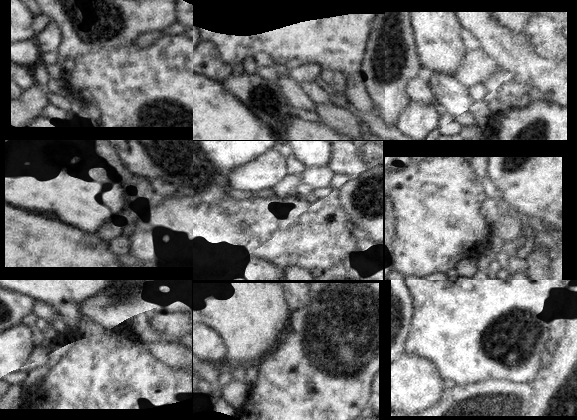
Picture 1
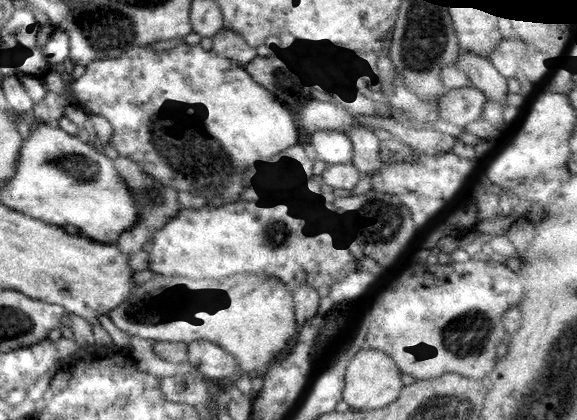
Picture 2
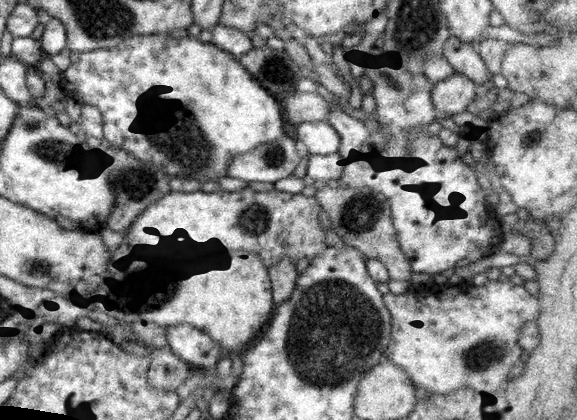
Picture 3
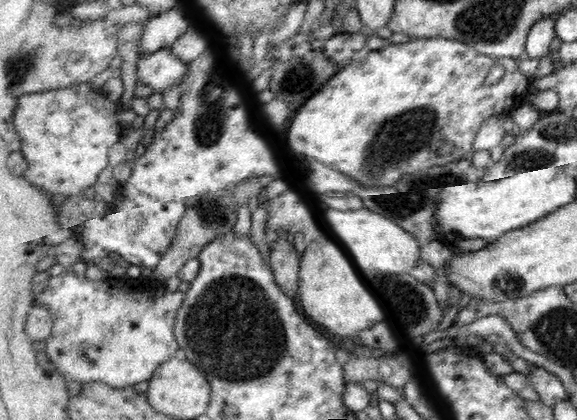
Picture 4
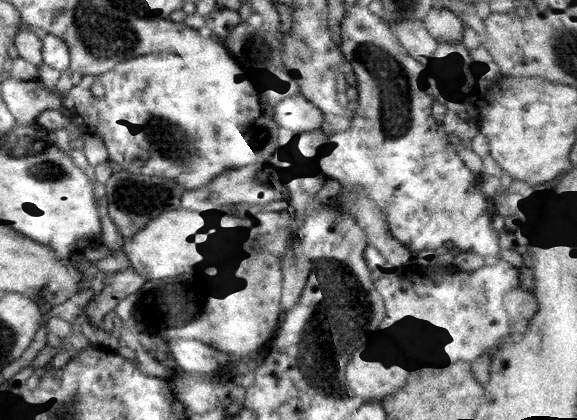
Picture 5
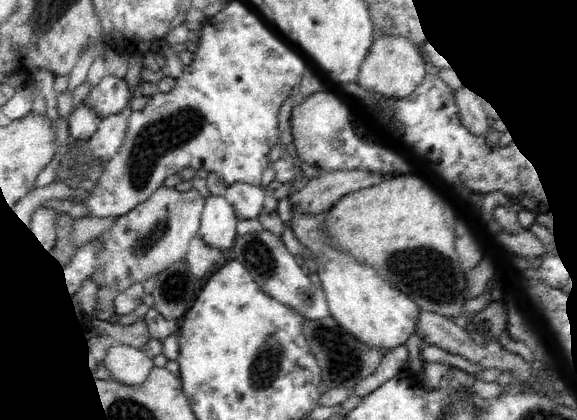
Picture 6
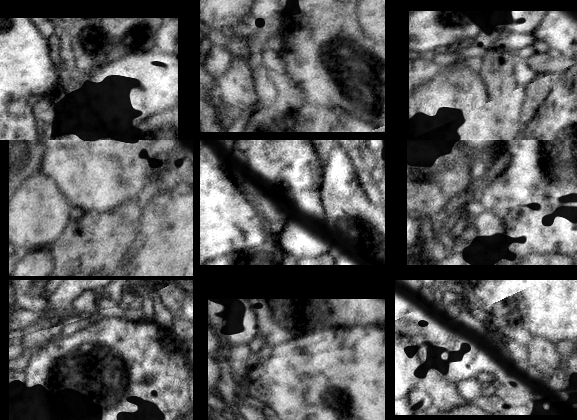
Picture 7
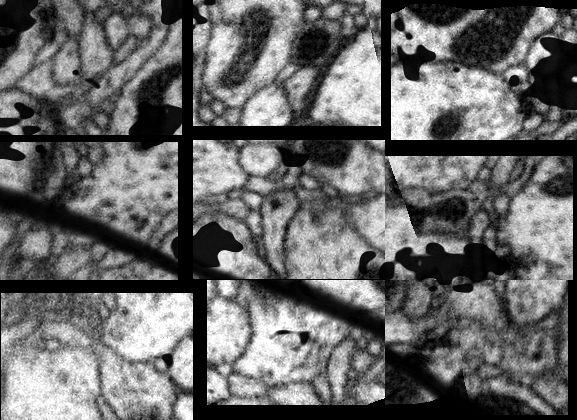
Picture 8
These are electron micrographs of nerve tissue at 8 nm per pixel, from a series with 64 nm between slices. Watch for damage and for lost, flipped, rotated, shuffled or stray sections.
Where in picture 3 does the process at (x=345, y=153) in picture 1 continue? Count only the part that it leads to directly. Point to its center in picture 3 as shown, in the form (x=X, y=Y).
(x=353, y=133)

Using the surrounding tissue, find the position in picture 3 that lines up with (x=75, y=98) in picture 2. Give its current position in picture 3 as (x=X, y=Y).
(x=70, y=87)

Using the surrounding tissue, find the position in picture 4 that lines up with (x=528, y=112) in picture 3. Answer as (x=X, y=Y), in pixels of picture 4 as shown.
(x=80, y=96)

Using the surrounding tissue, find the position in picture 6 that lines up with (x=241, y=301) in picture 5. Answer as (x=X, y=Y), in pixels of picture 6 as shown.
(x=397, y=218)

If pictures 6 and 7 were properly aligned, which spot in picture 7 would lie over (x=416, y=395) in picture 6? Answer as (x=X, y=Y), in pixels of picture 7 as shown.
(x=36, y=95)

